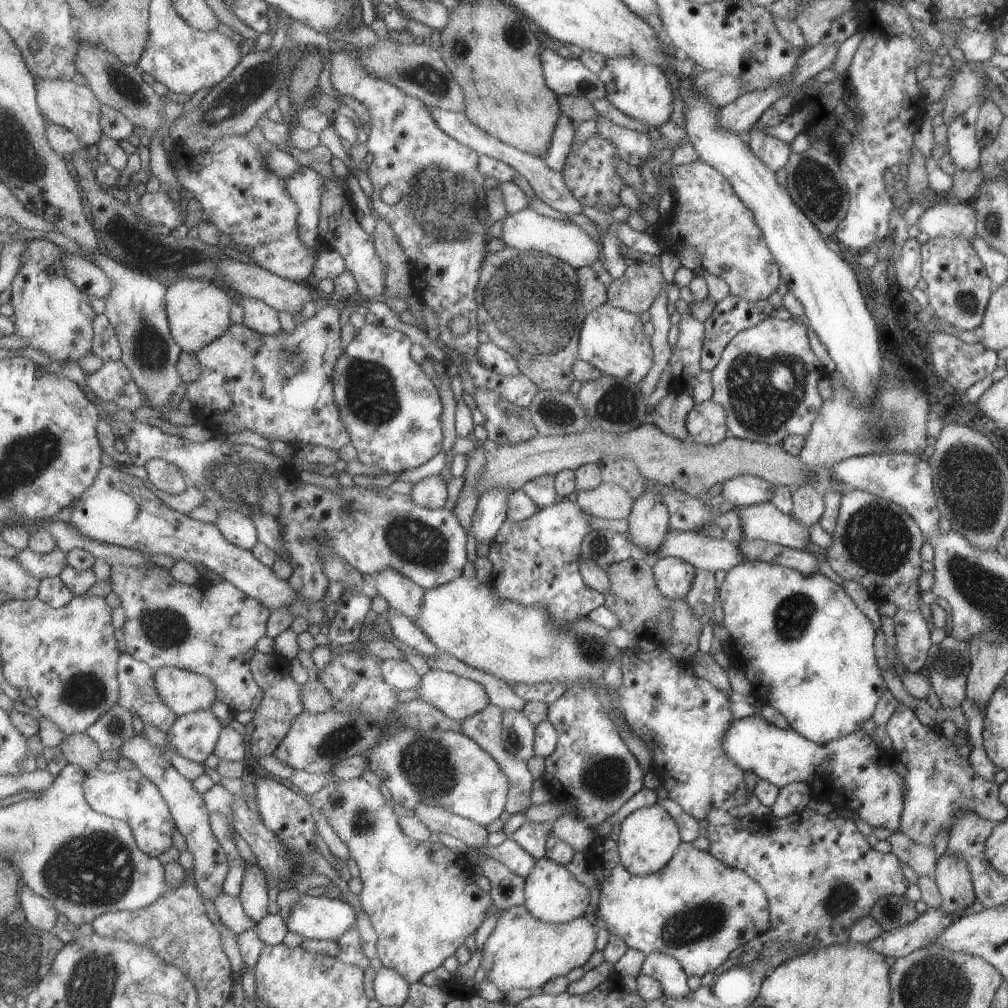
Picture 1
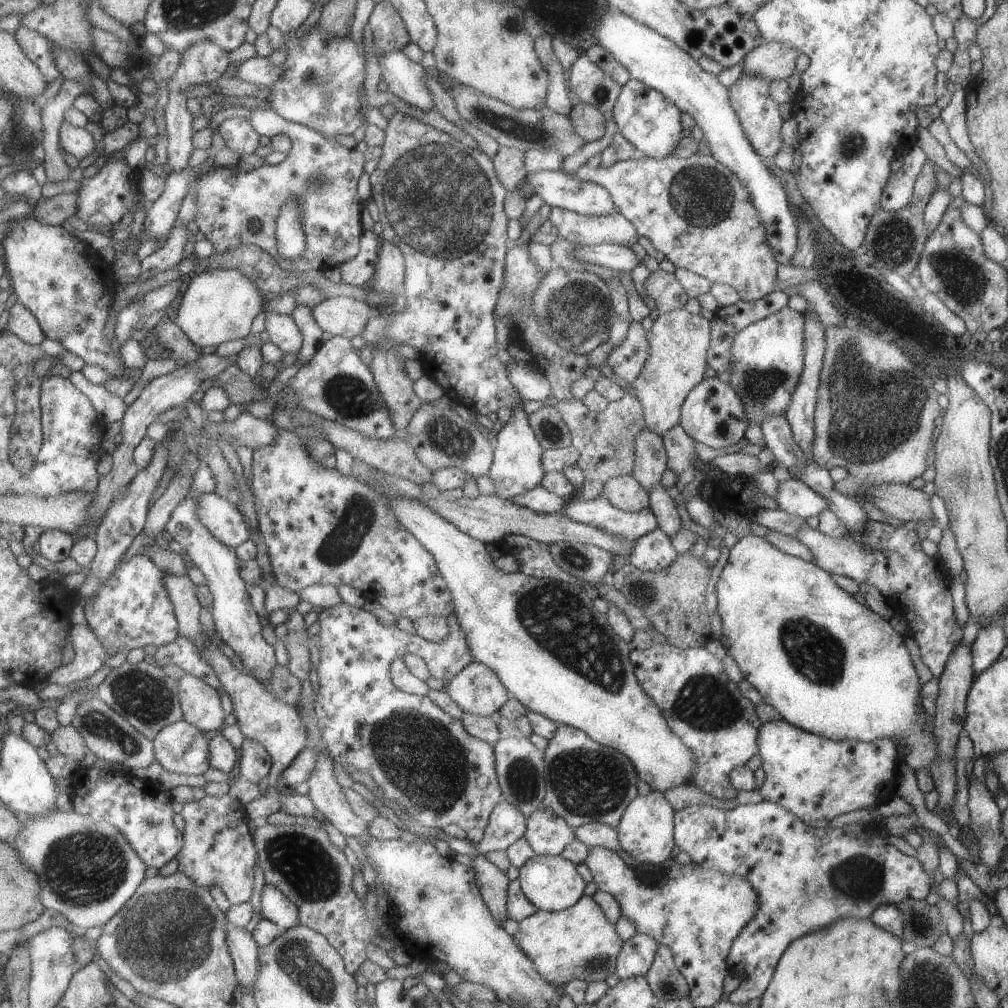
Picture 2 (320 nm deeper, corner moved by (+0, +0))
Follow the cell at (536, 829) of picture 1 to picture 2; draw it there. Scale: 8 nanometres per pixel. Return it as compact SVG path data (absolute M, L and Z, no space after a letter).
M542 807L527 820L526 838L536 855L562 855L575 840L575 830L553 810Z

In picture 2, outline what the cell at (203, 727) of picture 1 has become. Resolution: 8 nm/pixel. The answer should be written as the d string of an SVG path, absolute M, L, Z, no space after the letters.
M187 720L167 726L154 741L157 761L169 772L203 775L211 767L209 740Z

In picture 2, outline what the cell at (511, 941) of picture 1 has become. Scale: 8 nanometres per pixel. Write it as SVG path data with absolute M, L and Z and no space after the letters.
M584 895L575 902L575 906L566 910L540 910L519 921L519 932L515 938L525 954L533 960L539 974L549 982L563 986L575 979L586 983L604 981L615 973L615 962L624 944L602 908L592 897Z

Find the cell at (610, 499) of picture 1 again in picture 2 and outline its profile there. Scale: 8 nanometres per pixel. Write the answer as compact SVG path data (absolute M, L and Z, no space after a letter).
M630 475L608 479L602 496L617 510L637 512L648 507L648 494Z

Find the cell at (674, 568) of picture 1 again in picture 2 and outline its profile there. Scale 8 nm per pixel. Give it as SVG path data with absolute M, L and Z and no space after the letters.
M656 529L635 541L629 563L638 567L639 571L655 572L671 566L677 552L671 540Z

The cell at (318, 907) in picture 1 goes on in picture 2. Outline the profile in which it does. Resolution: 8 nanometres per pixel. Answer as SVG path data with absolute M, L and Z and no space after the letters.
M265 884L261 898L262 917L275 922L284 932L301 923L297 906L278 887Z

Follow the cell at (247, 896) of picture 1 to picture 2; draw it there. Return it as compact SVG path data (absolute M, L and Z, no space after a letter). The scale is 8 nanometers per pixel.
M227 792L221 796L205 796L203 800L185 804L181 812L186 825L185 846L177 857L177 870L187 874L199 887L221 888L232 905L247 903L256 891L255 881L260 875L255 871L259 865L258 847L247 826L245 806Z

